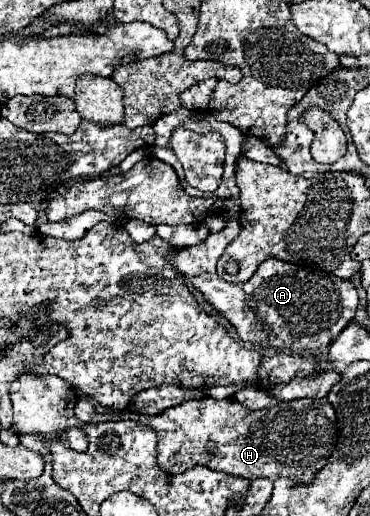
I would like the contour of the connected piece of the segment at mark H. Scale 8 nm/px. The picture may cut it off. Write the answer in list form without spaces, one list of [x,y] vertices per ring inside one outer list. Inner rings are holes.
[[[201,398],[201,400],[189,400],[179,406],[167,408],[155,416],[147,414],[133,414],[133,420],[149,426],[155,430],[159,444],[157,444],[157,464],[161,470],[171,474],[181,474],[197,464],[207,466],[211,470],[227,472],[233,476],[241,476],[247,480],[255,478],[269,478],[277,480],[281,476],[291,478],[295,482],[311,482],[315,472],[325,466],[329,456],[335,450],[335,436],[337,436],[337,420],[333,406],[325,400],[289,400],[279,402],[275,406],[263,408],[263,410],[247,410],[241,402],[235,398],[215,400],[215,398]]]

